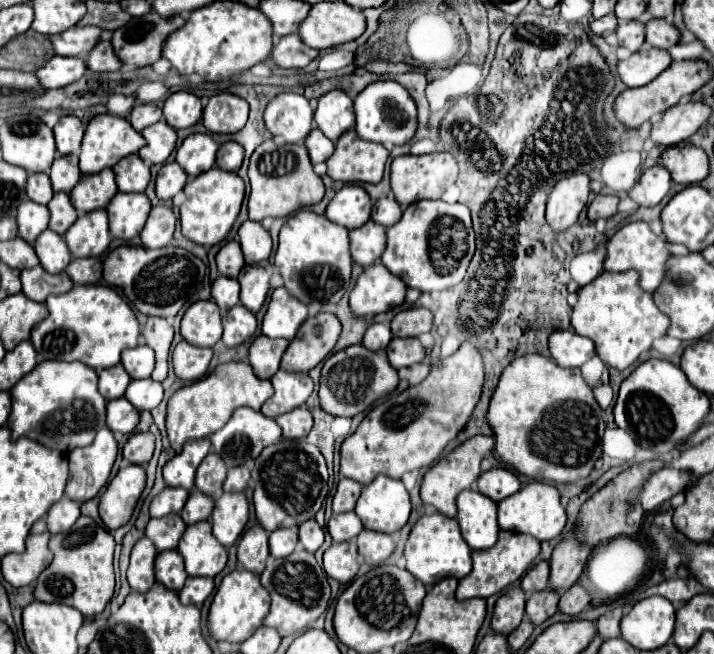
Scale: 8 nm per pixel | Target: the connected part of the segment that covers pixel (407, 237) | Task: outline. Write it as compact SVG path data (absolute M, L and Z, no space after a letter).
M440 199L412 203L402 219L386 229L386 237L388 243L380 257L382 263L408 287L418 291L442 291L460 283L466 277L466 269L476 249L470 209Z

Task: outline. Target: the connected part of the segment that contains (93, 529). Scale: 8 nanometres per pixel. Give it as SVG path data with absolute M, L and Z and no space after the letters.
M80 517L66 533L58 533L50 539L50 551L54 553L48 569L38 577L34 597L46 603L64 603L76 607L84 617L92 617L104 611L114 595L114 537L92 517Z

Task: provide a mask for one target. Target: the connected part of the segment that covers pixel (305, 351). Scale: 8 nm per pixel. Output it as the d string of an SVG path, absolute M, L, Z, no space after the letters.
M318 313L308 317L296 337L290 341L282 357L282 367L286 371L308 373L332 351L340 331L342 325L332 313Z

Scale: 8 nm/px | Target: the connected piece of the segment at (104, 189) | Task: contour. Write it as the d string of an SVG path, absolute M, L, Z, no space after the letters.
M104 169L94 175L82 175L80 183L72 189L70 199L78 213L90 213L94 209L104 209L116 193L118 187L114 183L114 171Z

